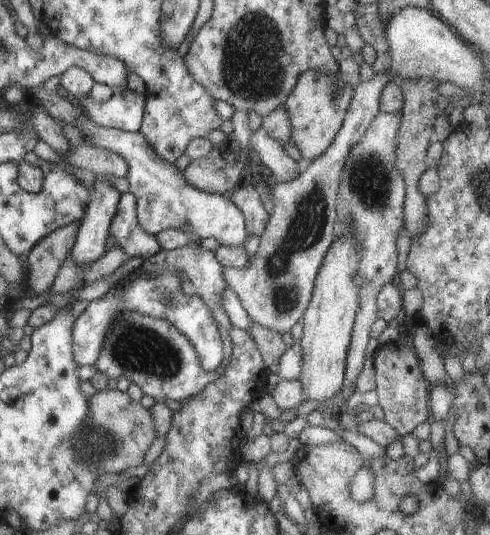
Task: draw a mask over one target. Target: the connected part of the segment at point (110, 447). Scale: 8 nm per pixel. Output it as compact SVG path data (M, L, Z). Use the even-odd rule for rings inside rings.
M116 388L96 391L88 398L88 417L74 433L82 440L82 448L72 450L72 457L82 457L90 469L98 471L98 475L141 465L144 453L156 437L149 409Z

